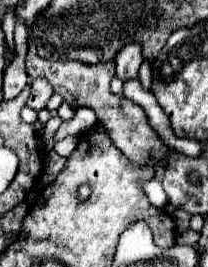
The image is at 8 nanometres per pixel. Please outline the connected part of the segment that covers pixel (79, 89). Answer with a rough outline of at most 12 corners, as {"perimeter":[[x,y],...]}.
{"perimeter":[[27,52],[27,74],[47,78],[71,108],[89,106],[135,164],[169,148],[141,106],[111,92],[115,60],[49,62]]}

